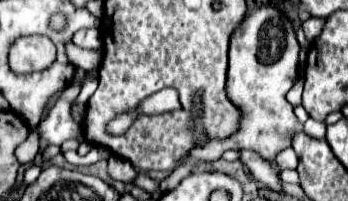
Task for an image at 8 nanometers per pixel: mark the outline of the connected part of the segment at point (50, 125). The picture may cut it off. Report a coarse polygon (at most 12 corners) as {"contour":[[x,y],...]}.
{"contour":[[68,86],[36,128],[40,138],[60,146],[80,140],[80,124],[72,120],[70,106],[80,94]]}

